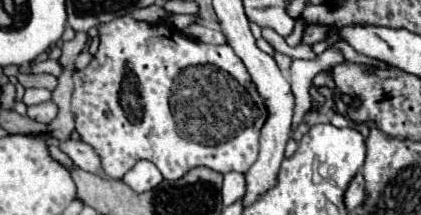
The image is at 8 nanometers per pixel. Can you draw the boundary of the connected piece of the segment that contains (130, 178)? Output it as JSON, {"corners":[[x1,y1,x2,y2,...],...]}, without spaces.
{"corners":[[139,161,133,169,129,169,123,177,123,183,127,183,135,193,145,193,157,187,163,181,163,175,151,161]]}

